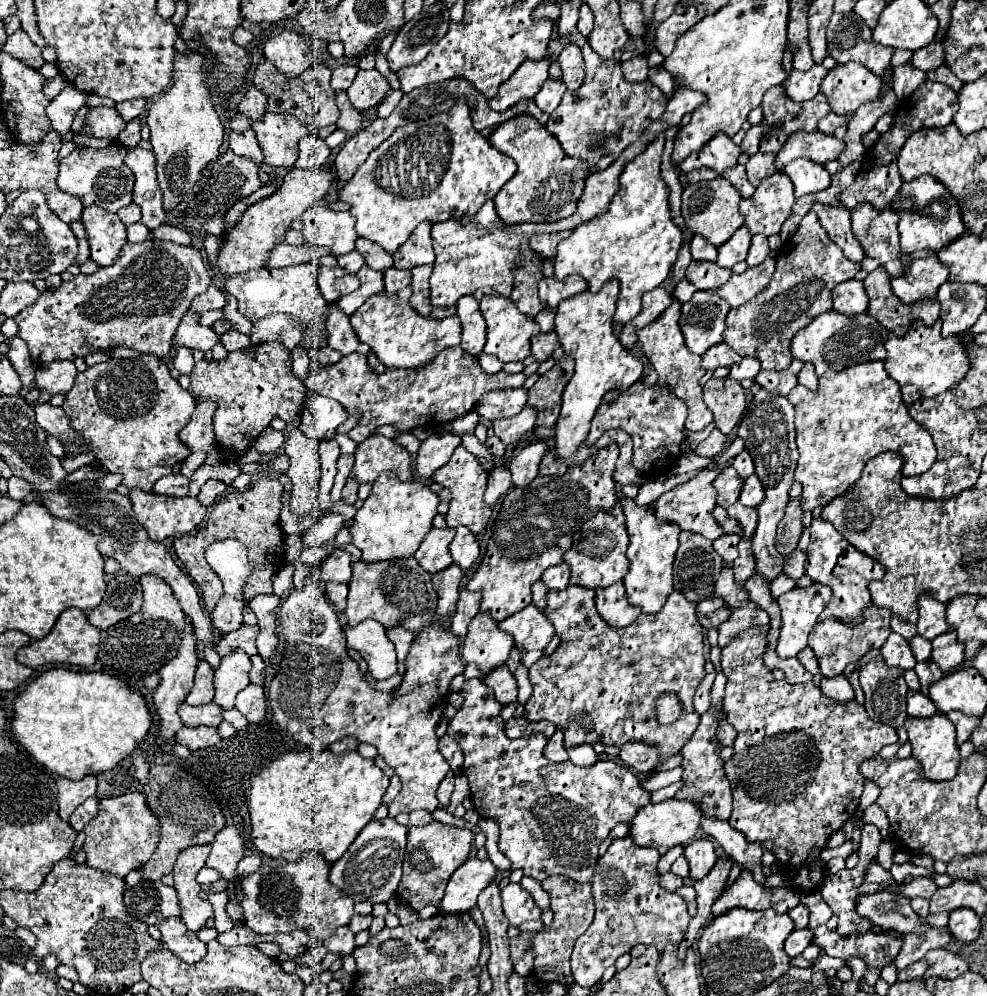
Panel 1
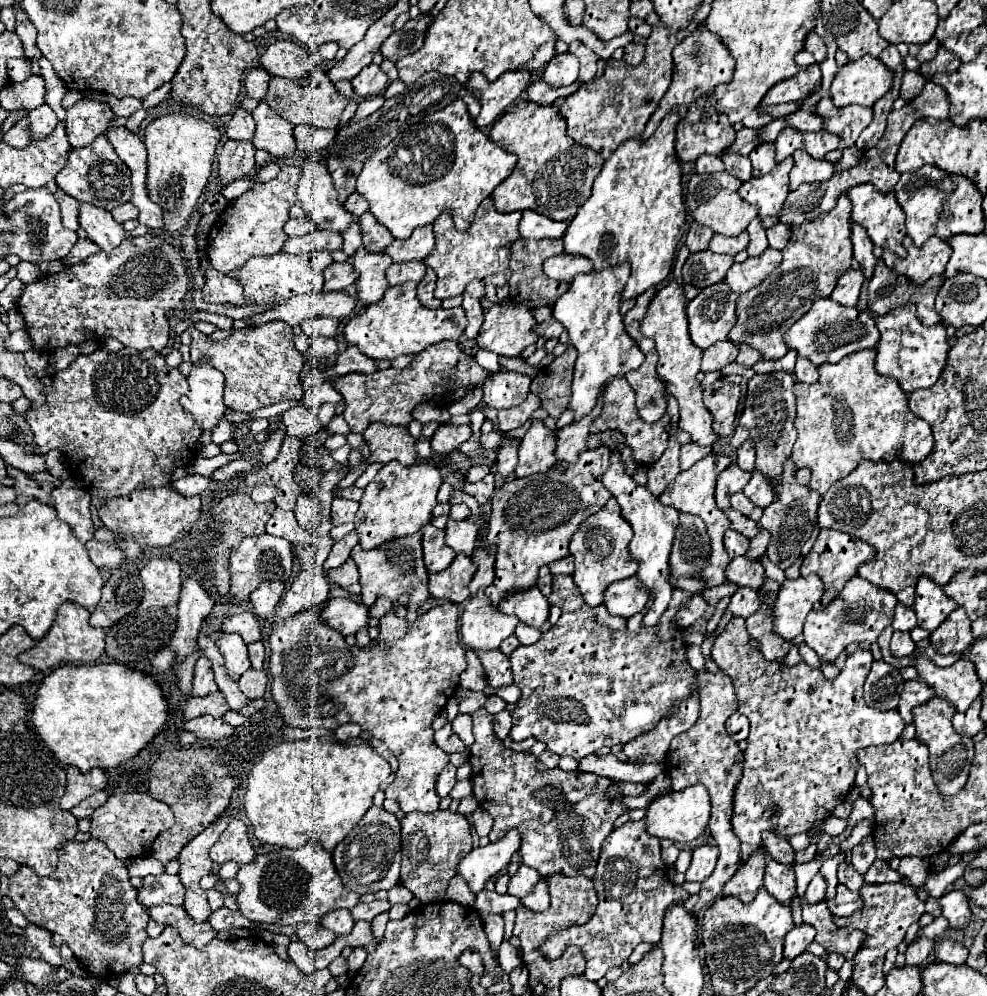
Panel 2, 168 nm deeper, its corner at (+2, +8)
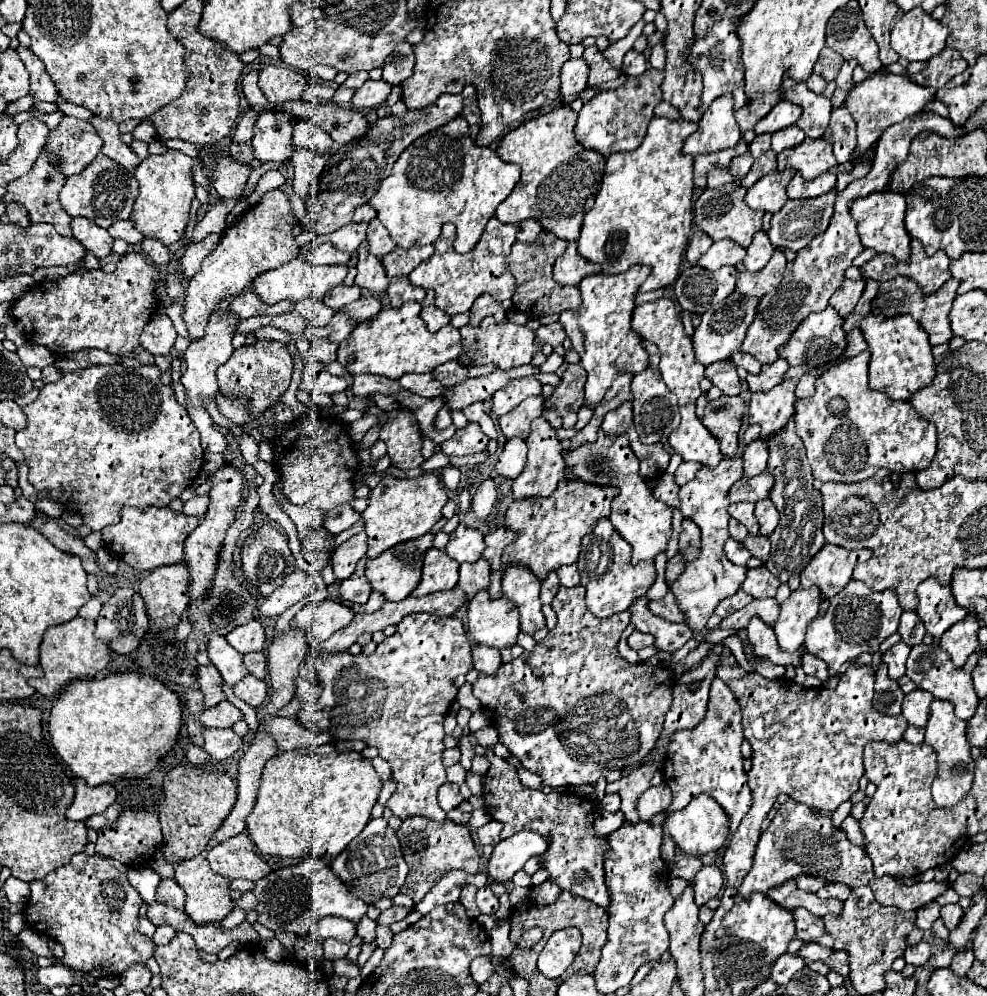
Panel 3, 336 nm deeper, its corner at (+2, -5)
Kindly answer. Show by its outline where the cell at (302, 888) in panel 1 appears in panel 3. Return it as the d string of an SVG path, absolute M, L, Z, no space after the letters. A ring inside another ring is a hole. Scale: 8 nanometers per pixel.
M306 857L294 867L272 871L254 881L254 895L258 899L258 923L272 931L292 931L296 935L310 935L310 929L314 929L322 917L334 915L358 921L368 909L368 905L354 897L346 883L320 857Z

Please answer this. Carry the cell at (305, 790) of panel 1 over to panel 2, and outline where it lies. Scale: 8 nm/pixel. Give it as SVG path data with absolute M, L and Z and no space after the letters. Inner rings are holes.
M308 738L296 742L282 742L268 750L248 776L248 788L244 794L244 810L252 824L254 836L272 846L298 848L310 840L318 840L328 852L336 848L340 840L360 822L364 812L372 806L372 798L380 784L390 776L390 764L378 756L370 744L342 746L326 738Z

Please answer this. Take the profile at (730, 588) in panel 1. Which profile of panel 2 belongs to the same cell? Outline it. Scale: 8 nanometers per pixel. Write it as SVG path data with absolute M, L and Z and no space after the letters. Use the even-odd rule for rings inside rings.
M738 556L730 560L726 568L726 582L732 582L736 586L748 586L748 588L760 588L764 582L764 570L758 560L748 560L744 556Z

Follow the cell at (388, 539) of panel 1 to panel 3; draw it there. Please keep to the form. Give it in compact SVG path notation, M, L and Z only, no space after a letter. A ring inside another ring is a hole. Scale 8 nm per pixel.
M424 473L414 479L396 479L396 477L384 477L372 491L368 499L368 507L362 513L362 519L366 523L368 533L368 557L374 559L386 549L426 535L432 525L436 525L442 517L442 507L446 505L448 495L444 485L440 483L438 475Z

